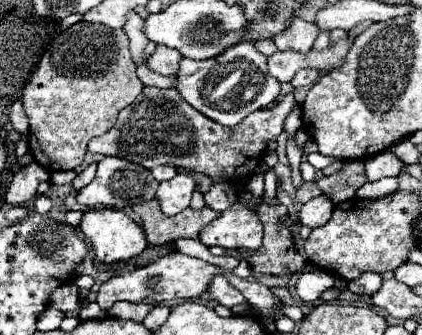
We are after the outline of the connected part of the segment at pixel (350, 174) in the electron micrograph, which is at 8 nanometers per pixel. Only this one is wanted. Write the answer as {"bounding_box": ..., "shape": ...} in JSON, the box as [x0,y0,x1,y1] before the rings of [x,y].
{"bounding_box":[318,159,368,205],"shape":[[[356,159],[356,161],[344,161],[344,167],[340,169],[340,173],[318,179],[318,185],[322,193],[328,199],[332,199],[332,203],[336,205],[336,203],[342,203],[344,199],[352,199],[366,181],[368,179],[364,173],[364,161]]]}

